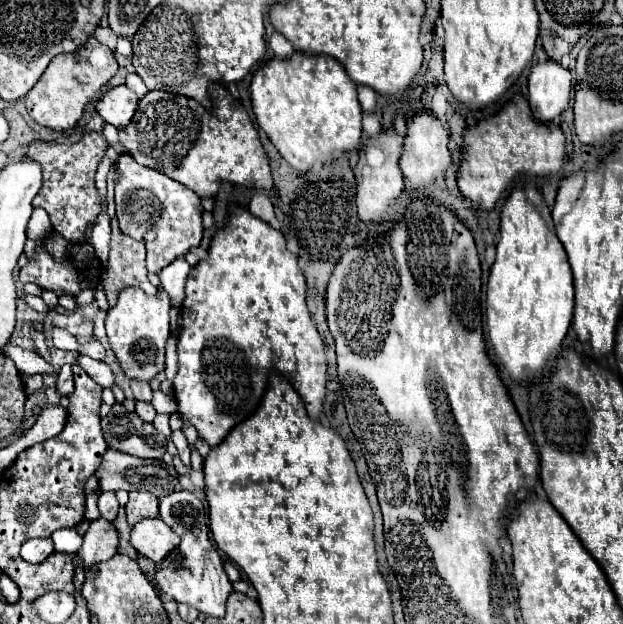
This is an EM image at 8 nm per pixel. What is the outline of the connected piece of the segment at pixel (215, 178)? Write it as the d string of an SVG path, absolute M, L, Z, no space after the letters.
M225 88L225 98L227 98L227 102L221 106L221 110L217 110L217 112L213 110L209 114L193 98L175 96L175 94L161 92L161 90L147 92L139 100L139 108L137 108L131 124L127 128L119 130L119 140L131 152L131 156L135 156L135 160L139 164L163 172L165 176L169 176L169 178L181 182L183 186L191 188L193 192L197 192L201 198L215 198L223 180L227 180L231 184L243 185L249 189L269 192L273 188L273 180L271 180L271 170L269 170L269 158L259 142L259 134L247 114L247 110L241 106L241 102L233 100L233 104L231 104L231 96L229 96L227 88Z

